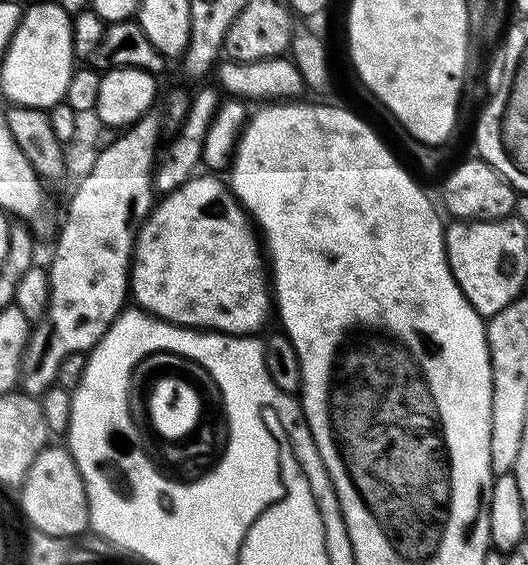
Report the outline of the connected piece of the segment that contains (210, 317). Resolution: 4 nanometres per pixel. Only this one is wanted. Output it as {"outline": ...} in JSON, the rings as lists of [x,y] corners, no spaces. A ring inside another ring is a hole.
{"outline":[[[215,174],[193,175],[187,191],[188,195],[165,194],[140,226],[128,277],[131,302],[151,318],[177,328],[255,336],[274,311],[257,228],[243,205],[229,193],[229,184]],[[212,295],[228,299],[210,299]]]}

